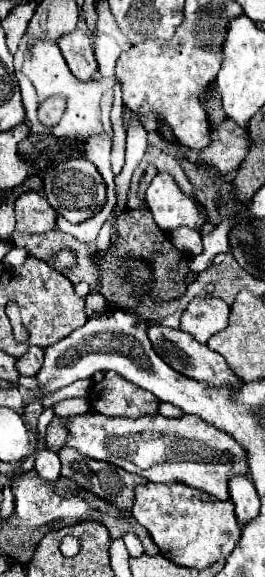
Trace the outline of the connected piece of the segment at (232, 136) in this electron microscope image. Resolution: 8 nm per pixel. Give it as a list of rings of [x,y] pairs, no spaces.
[[[229,119],[211,133],[211,143],[199,151],[199,165],[213,167],[219,171],[219,175],[227,177],[231,171],[237,171],[247,155],[247,149],[247,131]]]

